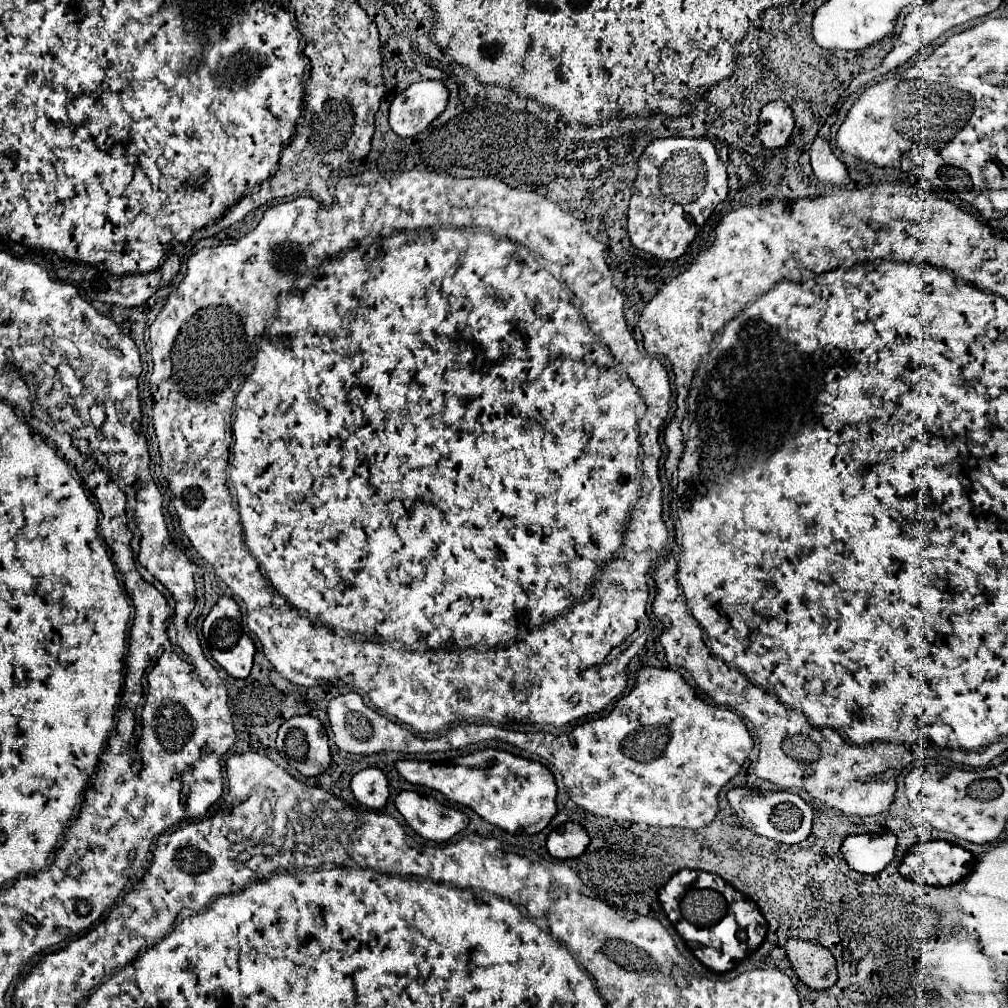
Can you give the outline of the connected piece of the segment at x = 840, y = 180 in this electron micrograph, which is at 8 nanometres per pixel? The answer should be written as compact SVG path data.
M837 109L833 111L833 115L827 119L827 123L821 127L817 139L813 141L813 147L811 147L811 165L813 165L813 171L815 171L815 177L821 181L821 183L829 183L829 185L847 185L851 179L849 179L849 173L847 173L847 167L843 161L839 161L831 147L829 147L829 141L827 141L827 135L829 135L829 127L835 123L835 113Z

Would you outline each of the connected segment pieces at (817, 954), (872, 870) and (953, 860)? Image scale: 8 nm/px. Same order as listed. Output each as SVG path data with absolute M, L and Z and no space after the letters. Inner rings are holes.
M789 939L787 945L787 957L793 965L793 969L799 973L799 979L809 989L829 989L837 981L837 969L835 969L835 957L827 947L815 941L803 941L803 939Z
M849 835L841 843L841 853L853 871L875 875L885 869L895 857L897 837L885 835Z
M925 841L925 843L913 845L907 851L907 855L903 857L903 861L899 865L899 873L905 879L917 881L917 883L925 883L925 885L933 885L933 887L945 887L945 885L959 883L963 877L967 877L969 871L973 869L973 863L975 863L975 857L959 845L953 845L949 841Z

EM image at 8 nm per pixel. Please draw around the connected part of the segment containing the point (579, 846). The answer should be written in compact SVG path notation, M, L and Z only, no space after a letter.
M567 821L553 829L547 837L547 851L557 859L579 857L589 845L589 835L581 827L581 823Z

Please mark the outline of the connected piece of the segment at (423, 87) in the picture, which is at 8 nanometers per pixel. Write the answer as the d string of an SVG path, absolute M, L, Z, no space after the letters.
M439 79L413 83L393 99L389 125L399 137L413 137L445 111L447 99L449 89Z

